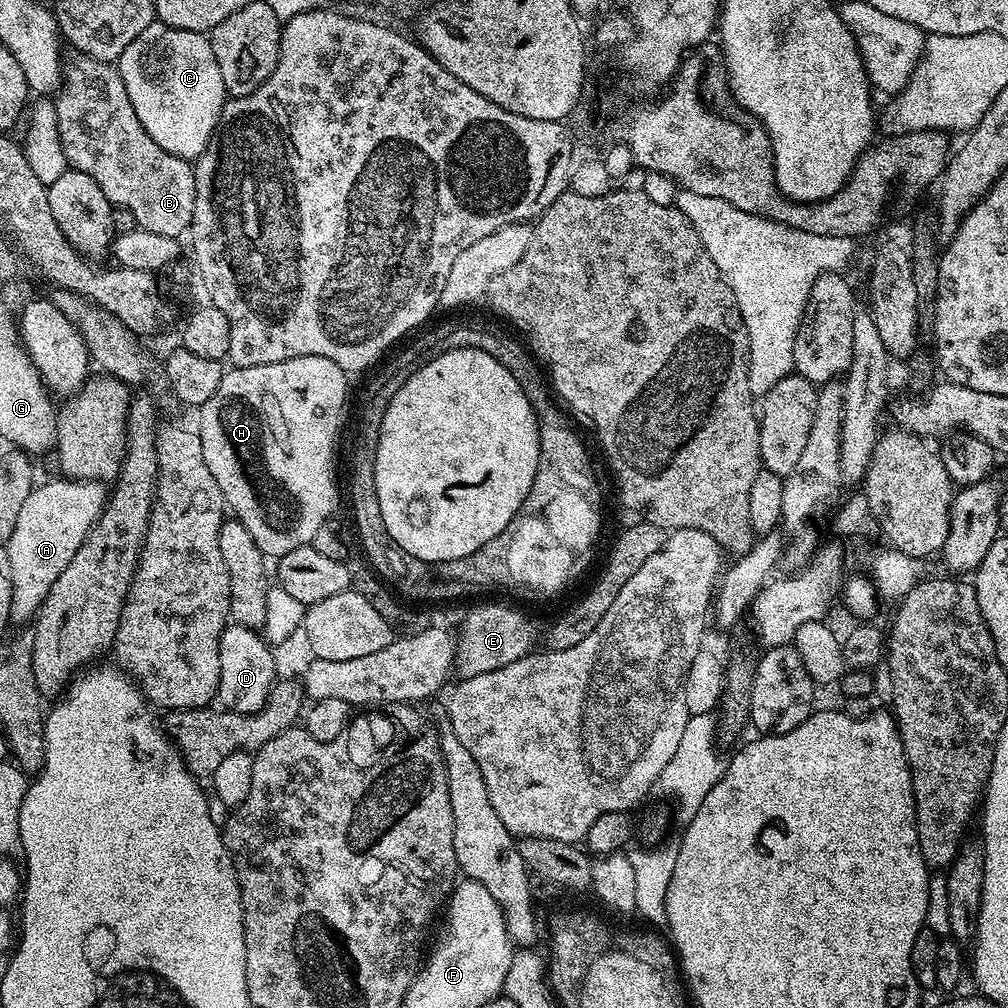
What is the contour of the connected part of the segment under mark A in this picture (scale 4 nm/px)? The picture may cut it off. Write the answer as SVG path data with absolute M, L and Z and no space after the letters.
M60 478L62 480L48 480L45 484L37 483L32 492L22 502L22 510L18 510L18 522L14 522L14 534L8 539L11 543L11 560L13 580L12 601L10 610L12 620L28 621L39 612L46 594L50 594L50 586L70 566L70 558L78 554L78 546L92 529L93 517L70 516L72 506L70 501L74 495L80 495L85 481L82 479Z

